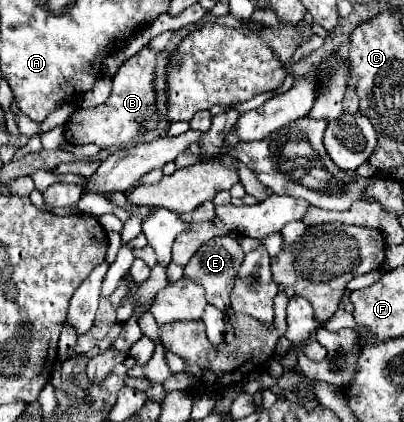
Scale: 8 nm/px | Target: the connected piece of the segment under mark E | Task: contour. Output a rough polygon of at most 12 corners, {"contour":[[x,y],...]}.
{"contour":[[234,237],[204,243],[184,267],[208,303],[230,307],[244,259]]}

